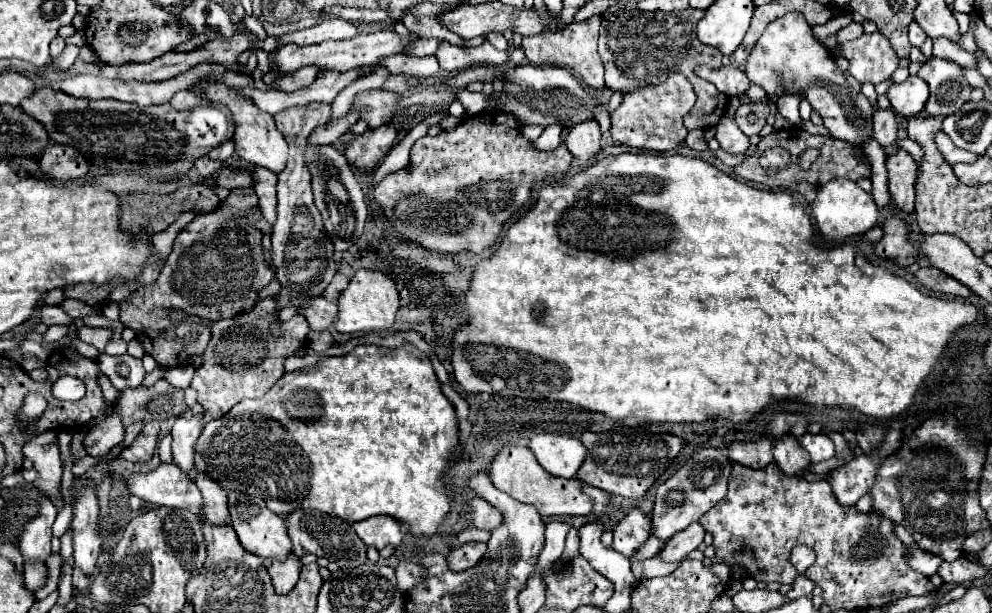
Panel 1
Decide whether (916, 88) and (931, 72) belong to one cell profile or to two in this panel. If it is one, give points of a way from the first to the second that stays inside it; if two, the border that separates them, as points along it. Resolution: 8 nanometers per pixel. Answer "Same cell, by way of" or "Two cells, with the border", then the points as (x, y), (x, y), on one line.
Two cells, with the border (918, 75), (929, 86), (929, 98), (924, 106), (924, 114)

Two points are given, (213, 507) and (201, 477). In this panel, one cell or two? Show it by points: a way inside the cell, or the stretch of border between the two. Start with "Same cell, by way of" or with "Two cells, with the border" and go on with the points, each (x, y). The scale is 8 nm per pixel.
Same cell, by way of (207, 492)

